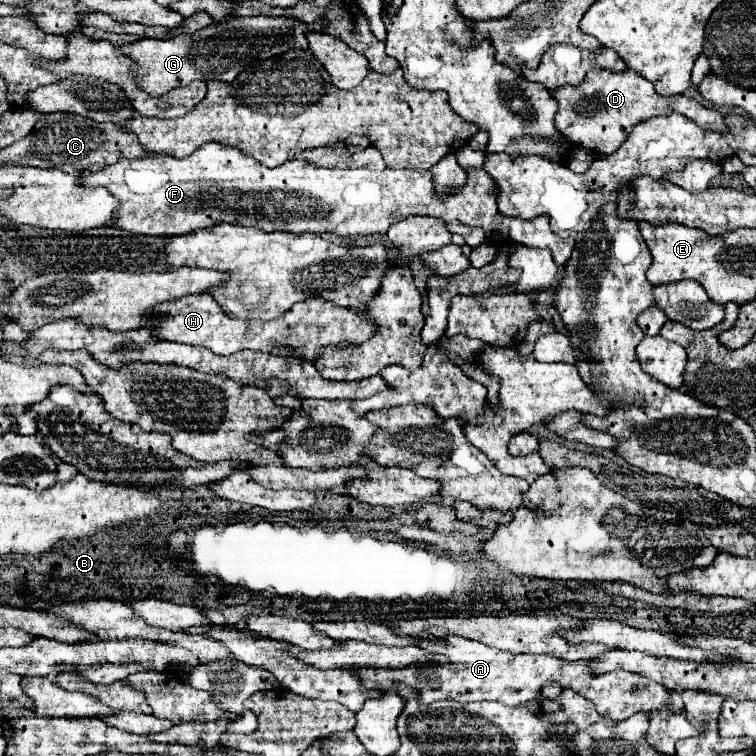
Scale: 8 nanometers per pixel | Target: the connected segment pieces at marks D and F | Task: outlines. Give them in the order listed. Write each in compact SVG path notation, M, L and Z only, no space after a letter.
M592 69L580 85L562 85L552 91L552 97L558 103L558 113L554 125L564 137L576 145L582 145L594 153L614 153L632 133L636 123L646 121L658 115L680 113L708 131L724 131L724 115L716 109L708 109L696 99L674 95L662 97L654 91L652 83L640 77L636 71L626 69L620 73L610 73L608 69Z
M208 143L194 151L186 159L176 159L168 155L150 155L144 159L122 159L114 165L104 167L98 173L80 179L86 187L106 187L112 195L118 197L118 207L114 213L112 227L126 229L134 235L184 235L196 229L212 227L216 221L238 223L244 227L258 227L262 231L290 231L290 233L336 233L342 237L356 237L356 235L372 235L372 233L386 233L388 227L396 221L402 221L408 215L430 215L440 217L446 223L458 219L470 227L482 227L486 237L508 237L516 243L528 247L548 247L552 251L554 263L560 267L568 261L574 241L562 239L550 231L546 217L536 219L518 219L518 217L504 217L498 213L496 197L494 197L494 179L484 169L468 169L466 183L456 187L446 197L436 193L432 175L428 171L414 171L414 169L322 169L308 165L308 161L292 159L282 163L280 167L268 169L254 161L252 157L242 155L238 149L222 147L218 143Z

